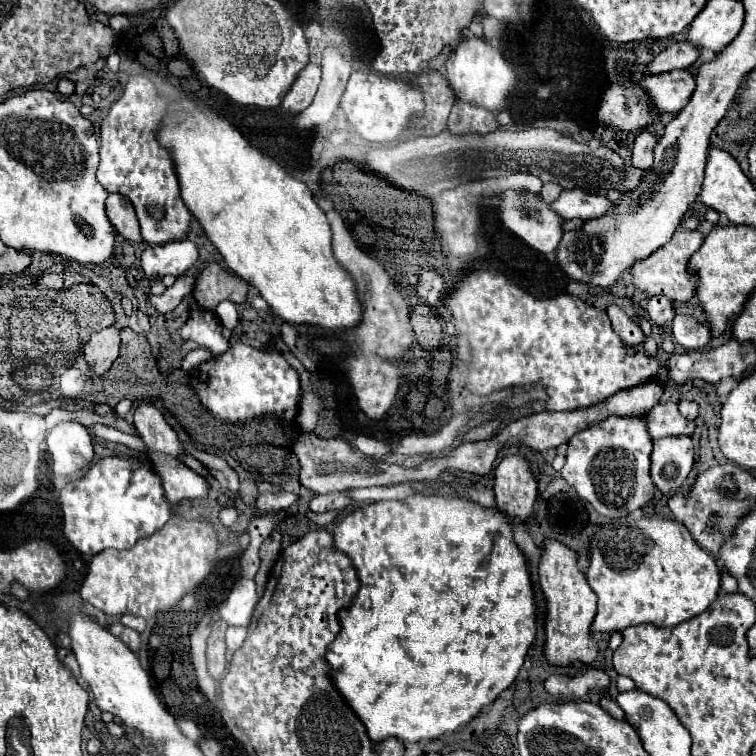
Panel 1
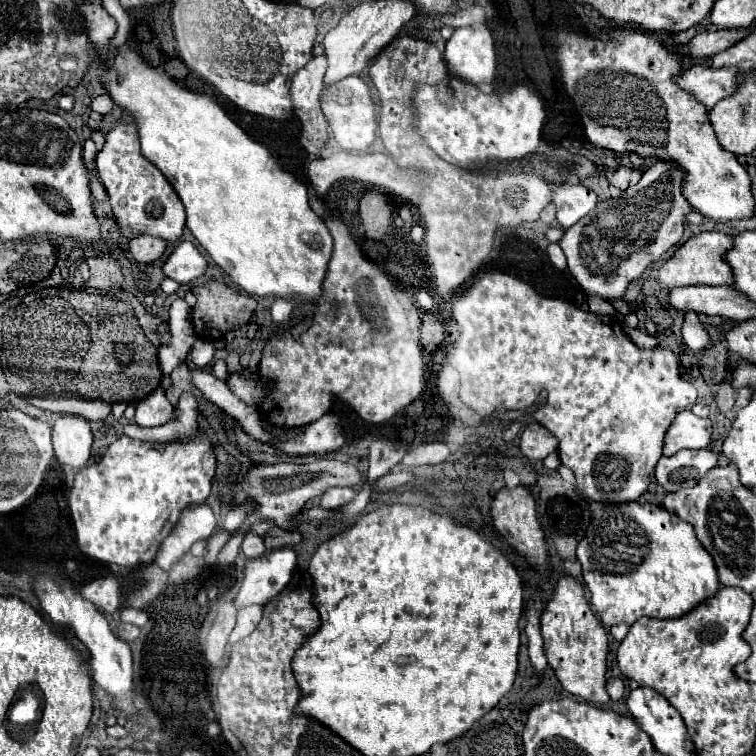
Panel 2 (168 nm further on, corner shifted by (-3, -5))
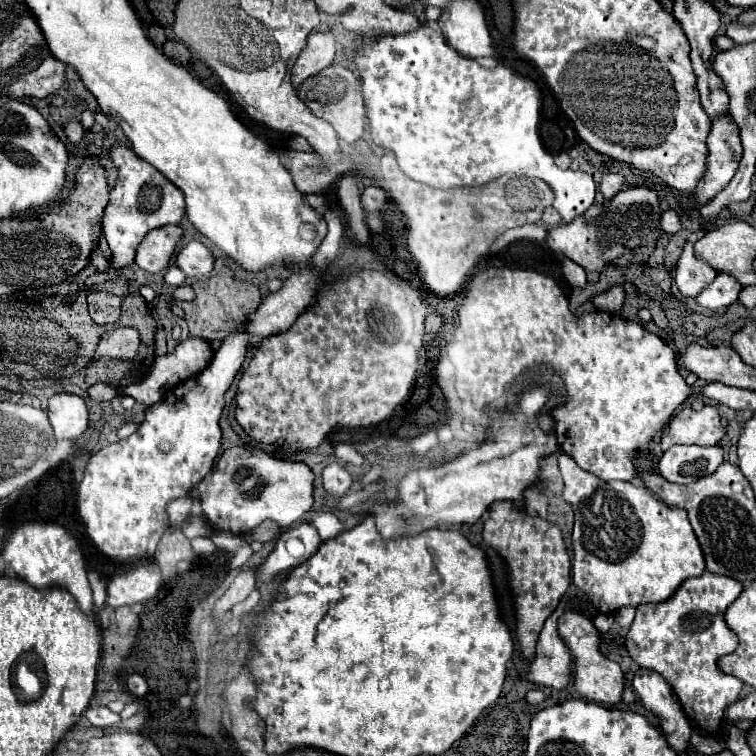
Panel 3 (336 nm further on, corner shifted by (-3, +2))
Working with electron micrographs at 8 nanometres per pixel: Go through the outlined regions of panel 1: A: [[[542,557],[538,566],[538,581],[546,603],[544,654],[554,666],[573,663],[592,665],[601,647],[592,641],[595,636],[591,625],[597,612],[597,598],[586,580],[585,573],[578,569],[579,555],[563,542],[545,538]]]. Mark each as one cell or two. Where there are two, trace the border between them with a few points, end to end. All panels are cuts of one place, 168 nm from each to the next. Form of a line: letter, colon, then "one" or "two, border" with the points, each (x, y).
A: one

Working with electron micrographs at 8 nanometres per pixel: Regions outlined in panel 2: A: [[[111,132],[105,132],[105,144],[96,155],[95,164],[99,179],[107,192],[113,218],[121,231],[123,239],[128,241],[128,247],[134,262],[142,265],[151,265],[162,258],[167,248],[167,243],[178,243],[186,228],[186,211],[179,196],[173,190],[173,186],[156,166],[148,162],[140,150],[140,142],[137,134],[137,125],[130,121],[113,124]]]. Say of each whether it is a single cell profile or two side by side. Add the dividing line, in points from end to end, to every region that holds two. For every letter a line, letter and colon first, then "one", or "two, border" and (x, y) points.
A: two, border (128, 241), (132, 237), (141, 234), (152, 234), (163, 238), (167, 242)

